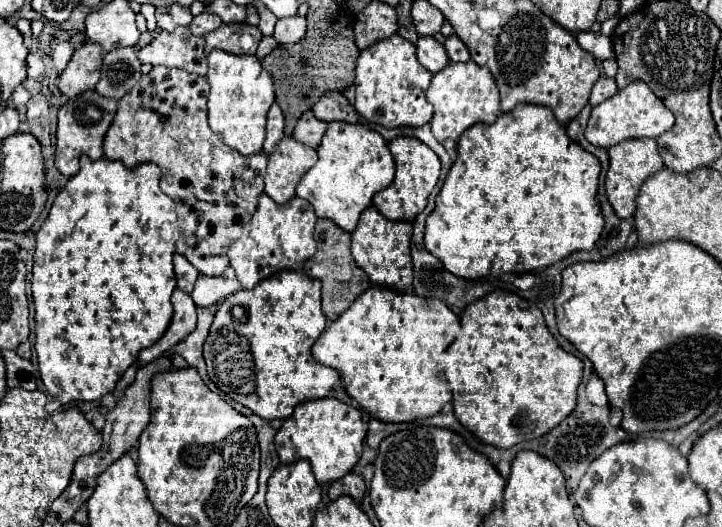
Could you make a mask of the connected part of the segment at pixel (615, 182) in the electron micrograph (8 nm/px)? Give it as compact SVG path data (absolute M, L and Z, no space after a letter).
M632 138L632 140L624 140L612 148L608 148L610 154L610 170L606 176L606 192L608 192L608 200L614 208L614 212L620 218L632 218L636 212L636 196L640 192L642 182L656 174L658 170L664 168L664 160L660 158L658 152L658 144L654 138Z

